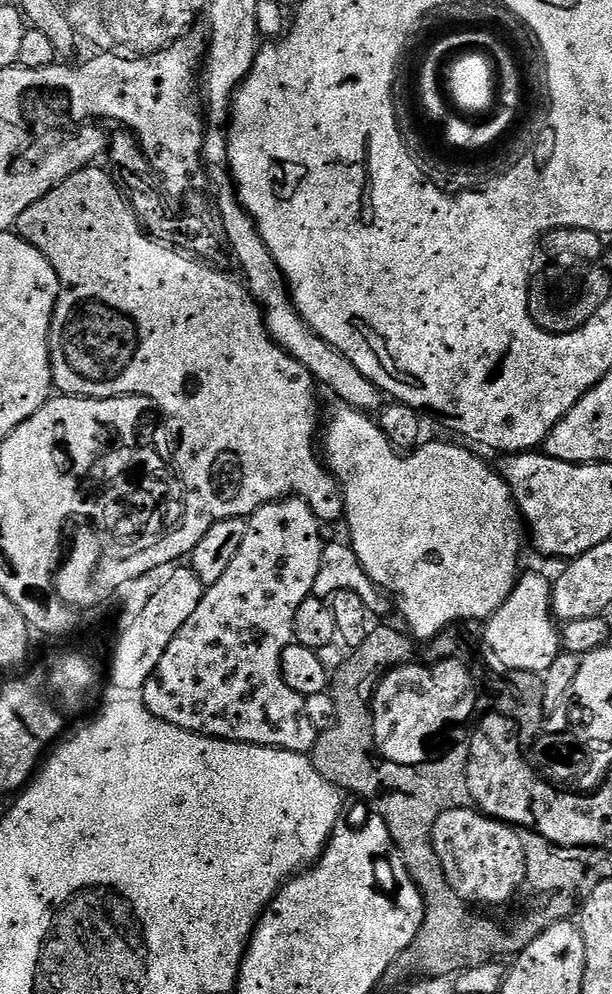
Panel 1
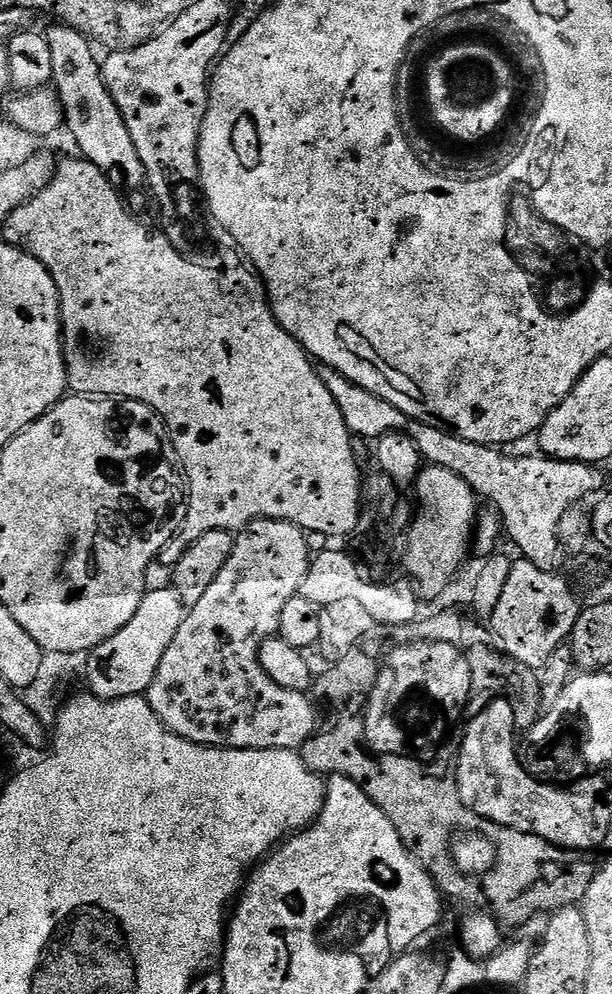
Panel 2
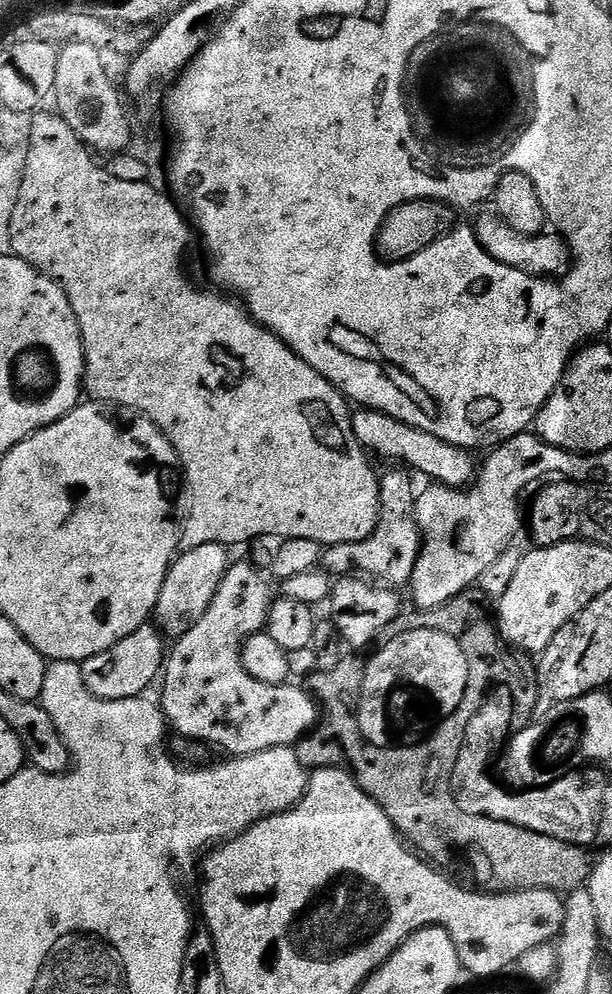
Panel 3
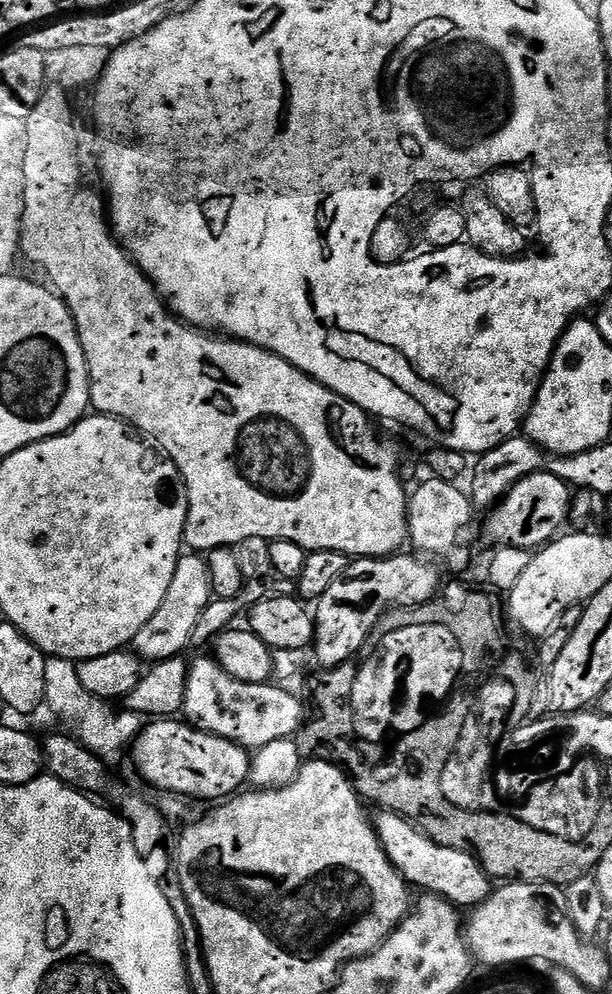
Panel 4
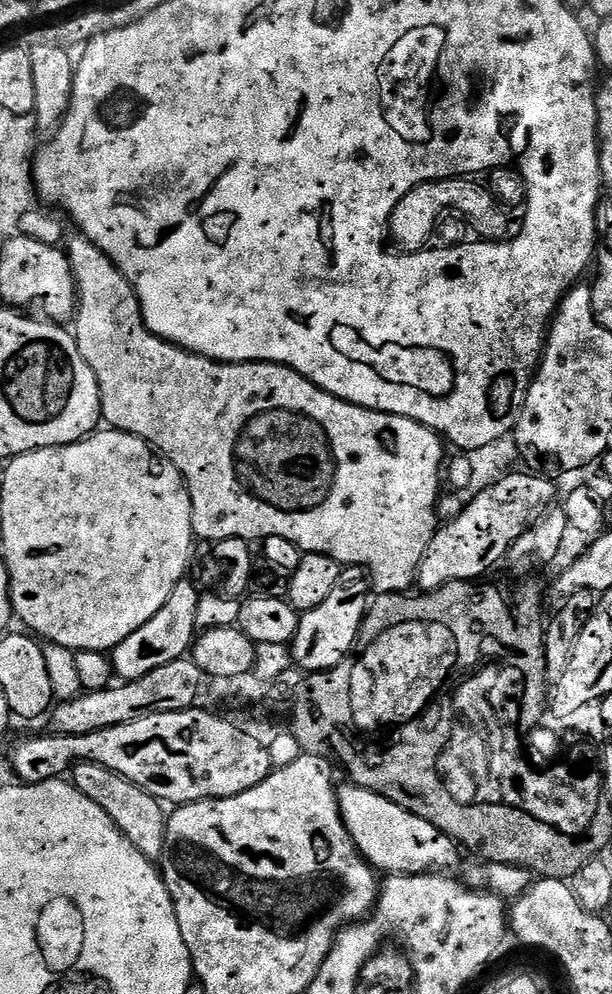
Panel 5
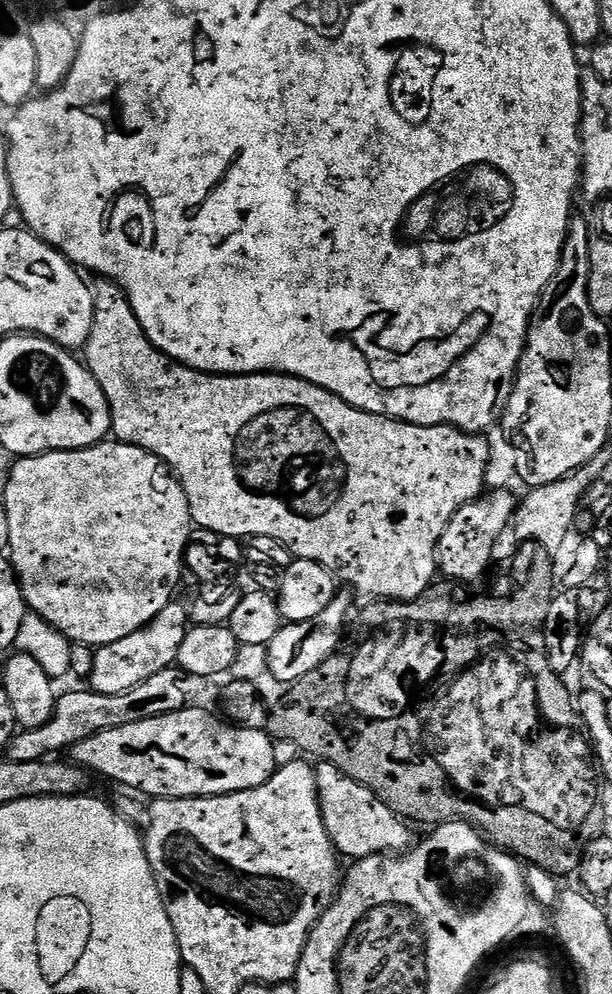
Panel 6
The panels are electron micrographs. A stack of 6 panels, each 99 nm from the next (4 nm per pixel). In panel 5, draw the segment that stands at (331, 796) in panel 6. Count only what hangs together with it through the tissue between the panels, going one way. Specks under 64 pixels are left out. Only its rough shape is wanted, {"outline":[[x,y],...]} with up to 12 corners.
{"outline":[[344,782],[336,801],[373,869],[423,875],[455,841],[384,795]]}

